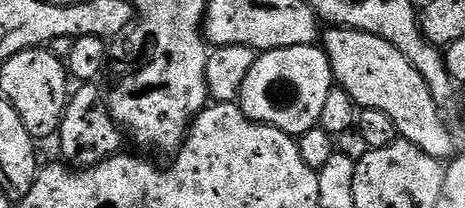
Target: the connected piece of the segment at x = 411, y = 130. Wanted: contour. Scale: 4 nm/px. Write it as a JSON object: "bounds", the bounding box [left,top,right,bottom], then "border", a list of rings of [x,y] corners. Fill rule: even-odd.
{"bounds":[321,26,445,150],"border":[[[331,26],[322,33],[321,47],[331,60],[331,74],[334,83],[344,88],[354,98],[360,109],[372,108],[389,114],[389,118],[393,118],[402,139],[408,140],[410,144],[416,144],[421,150],[427,149],[427,120],[444,120],[445,116],[439,109],[434,94],[431,93],[434,92],[432,85],[427,84],[425,78],[421,78],[421,74],[417,74],[409,58],[405,58],[405,54],[401,54],[397,46],[389,46],[385,38],[377,38],[368,32]]]}

